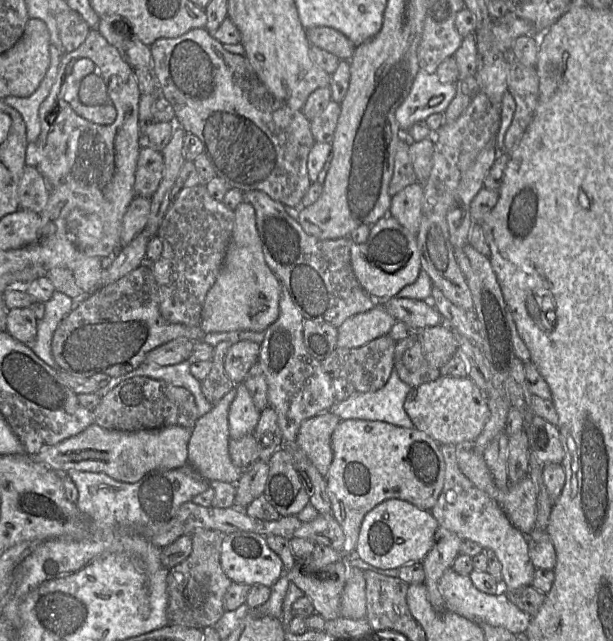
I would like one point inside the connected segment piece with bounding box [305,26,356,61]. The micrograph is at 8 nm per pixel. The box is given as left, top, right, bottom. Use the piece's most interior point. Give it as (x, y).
(327, 38)

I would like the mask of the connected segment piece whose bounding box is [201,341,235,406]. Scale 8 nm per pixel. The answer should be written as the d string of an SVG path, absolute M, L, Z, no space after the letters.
M221 341L214 347L212 368L201 382L203 394L213 406L235 387L224 369L225 356L231 345L228 341Z

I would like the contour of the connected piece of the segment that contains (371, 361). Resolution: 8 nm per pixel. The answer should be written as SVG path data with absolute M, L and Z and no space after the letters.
M383 335L357 348L338 348L321 361L323 370L332 378L347 379L357 391L370 392L382 388L394 370L396 342L389 335Z

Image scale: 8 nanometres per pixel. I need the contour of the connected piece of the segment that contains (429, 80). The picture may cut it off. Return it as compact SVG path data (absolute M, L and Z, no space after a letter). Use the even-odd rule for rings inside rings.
M420 68L407 97L395 113L403 136L413 124L425 121L432 114L443 113L455 95L455 83L444 83L436 73L428 73ZM436 96L442 96L442 100L429 106L430 99Z

